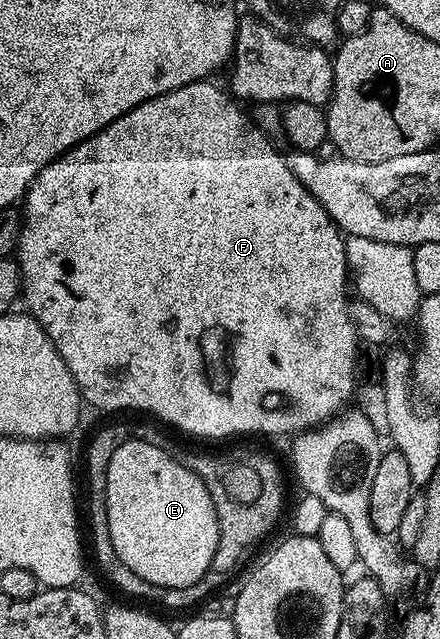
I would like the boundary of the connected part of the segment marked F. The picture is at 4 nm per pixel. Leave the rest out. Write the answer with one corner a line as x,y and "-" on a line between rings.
210,79
198,80
192,84
181,86
177,90
169,90
152,100
141,102
133,110
129,110
121,118
117,118
109,126
96,132
87,140
74,144
68,152
62,153
49,166
40,170
39,176
30,181
27,194
21,201
21,227
19,229
19,247
17,249
17,263
21,277
21,296
27,305
26,311
35,317
35,321
43,327
45,334
57,346
57,354
65,358
65,366
73,374
75,384
79,387
82,399
87,400
95,408
104,408
107,412
119,412
122,408
136,408
139,412
152,412
159,420
188,432
191,436
235,436
238,432
264,432
267,436
283,436
286,432
298,434
314,430
327,423
333,416
348,407
351,395
355,392
355,367
359,364
359,344
361,337
355,330
355,323
351,320
351,304
347,300
349,292
349,269
347,267
347,245
344,233
331,221
325,206
301,186
297,174
289,170
286,155
271,145
272,137
264,132
250,115
247,116
238,108
240,105
226,91
222,92
217,85
211,84

